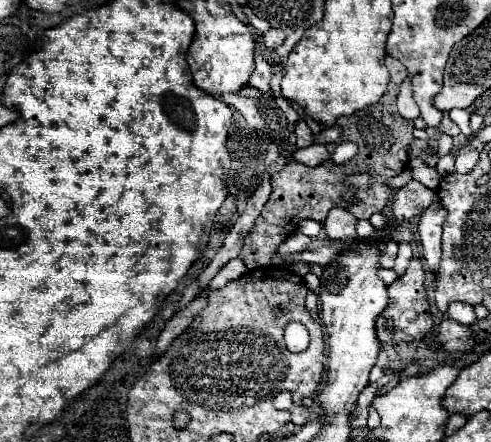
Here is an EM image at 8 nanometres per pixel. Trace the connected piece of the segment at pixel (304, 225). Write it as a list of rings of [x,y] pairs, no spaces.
[[[304,219],[299,222],[298,230],[301,233],[306,234],[306,236],[314,238],[322,232],[322,224],[320,224],[320,222],[316,222],[316,220]]]

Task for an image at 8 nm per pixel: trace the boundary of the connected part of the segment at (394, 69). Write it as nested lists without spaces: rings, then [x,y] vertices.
[[[386,56],[386,66],[390,70],[390,84],[400,86],[404,82],[404,66],[398,60],[394,60],[392,56]]]

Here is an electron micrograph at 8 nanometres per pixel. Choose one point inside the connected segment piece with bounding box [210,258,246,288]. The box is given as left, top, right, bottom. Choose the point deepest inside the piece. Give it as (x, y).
(234, 268)

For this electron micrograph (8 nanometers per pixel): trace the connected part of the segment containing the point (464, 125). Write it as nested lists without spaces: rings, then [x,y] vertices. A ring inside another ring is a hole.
[[[452,110],[450,118],[460,126],[462,134],[466,134],[466,136],[472,134],[472,130],[470,130],[470,112],[468,110]]]

